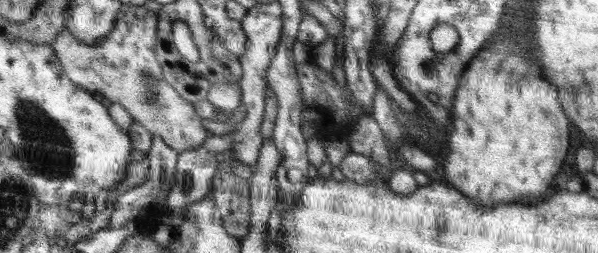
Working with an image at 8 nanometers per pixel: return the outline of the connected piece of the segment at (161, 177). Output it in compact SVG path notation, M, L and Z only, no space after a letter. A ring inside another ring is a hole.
M153 134L152 145L147 151L147 154L150 160L147 181L145 181L143 185L129 189L129 191L124 192L116 199L114 211L111 214L107 227L119 229L133 218L147 216L147 209L154 204L162 204L167 201L168 193L174 186L174 173L179 153L171 149L163 139L161 139L160 135Z

